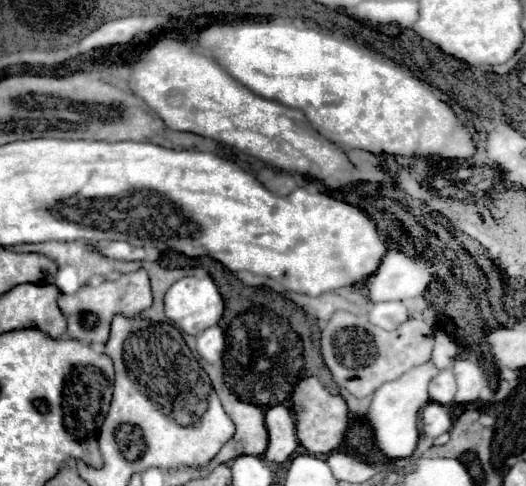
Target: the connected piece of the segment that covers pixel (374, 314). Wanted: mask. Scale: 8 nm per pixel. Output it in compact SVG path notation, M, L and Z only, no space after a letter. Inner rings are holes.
M400 301L390 303L374 303L374 307L368 313L368 321L382 329L396 329L408 319L408 311Z

